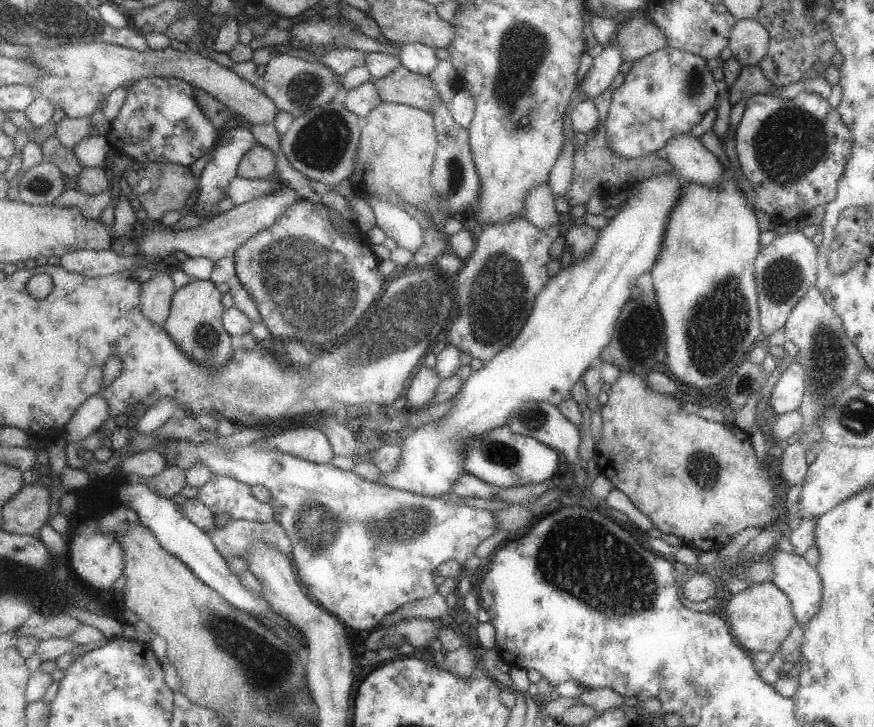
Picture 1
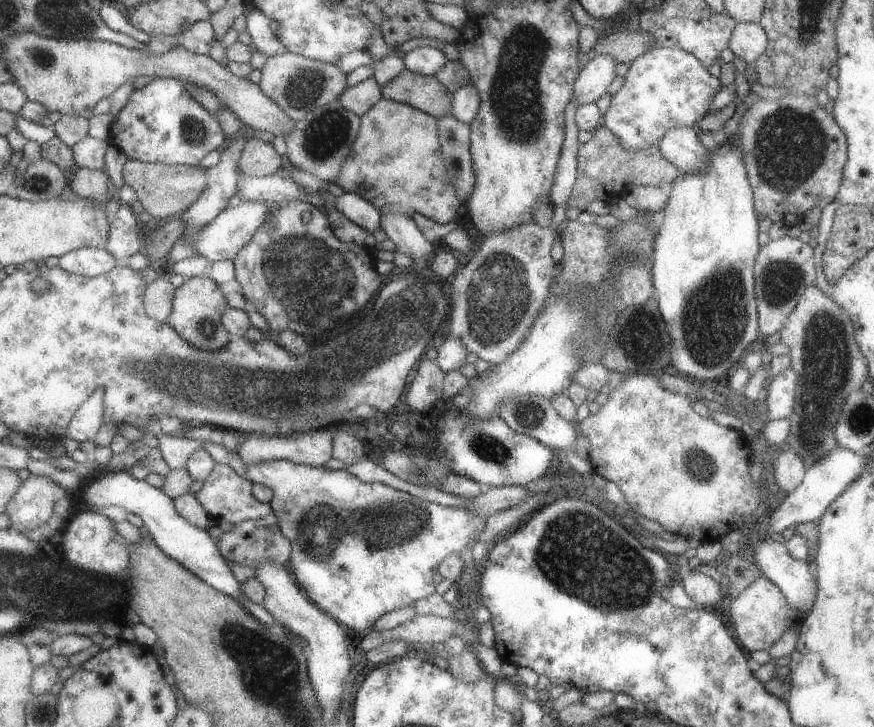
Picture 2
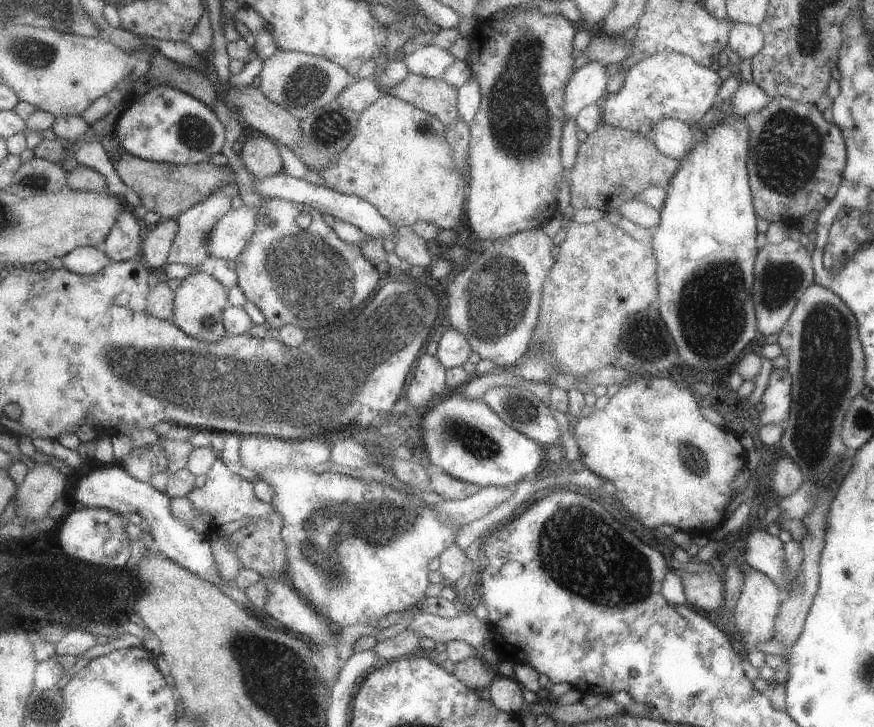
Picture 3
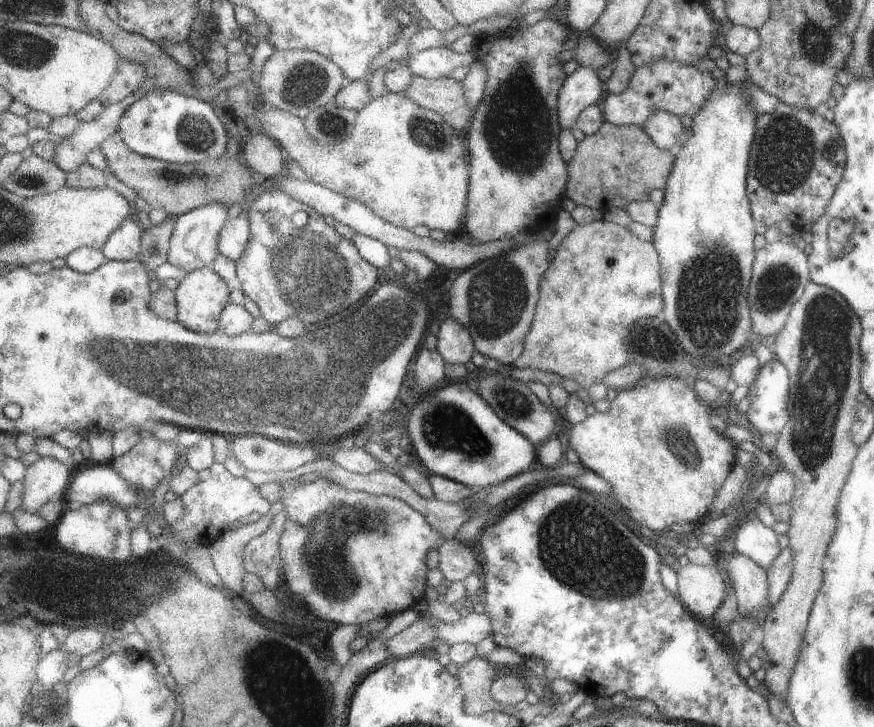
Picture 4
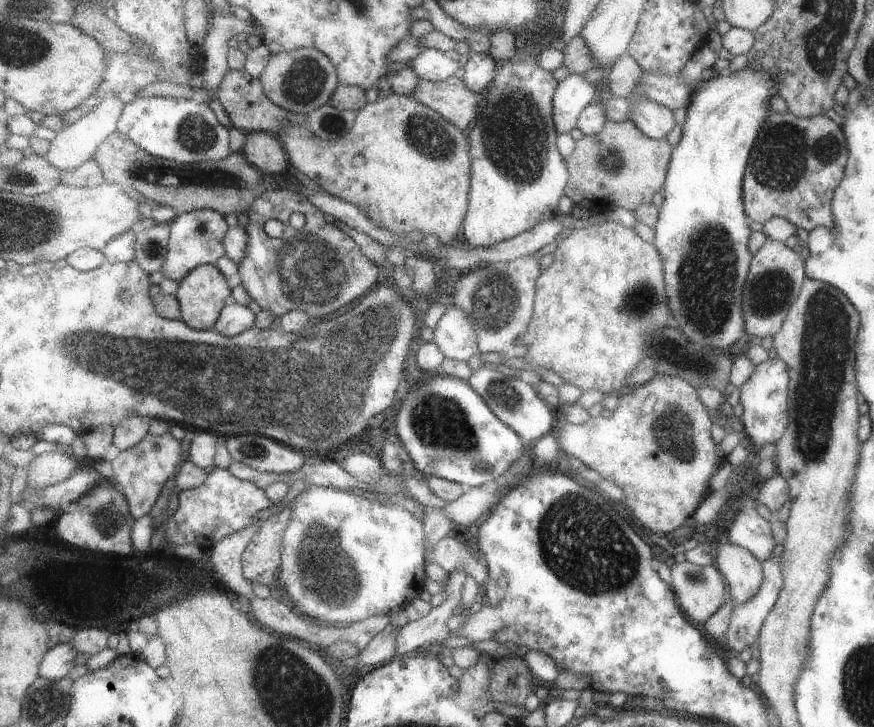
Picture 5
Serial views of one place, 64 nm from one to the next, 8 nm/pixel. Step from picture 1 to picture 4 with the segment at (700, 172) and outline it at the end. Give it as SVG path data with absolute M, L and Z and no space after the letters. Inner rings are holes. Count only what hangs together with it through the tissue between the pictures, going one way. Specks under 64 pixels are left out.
M655 112L647 122L643 122L643 132L654 146L659 150L667 150L673 156L679 152L681 144L685 142L683 137L683 125L678 116L667 114L667 112Z

